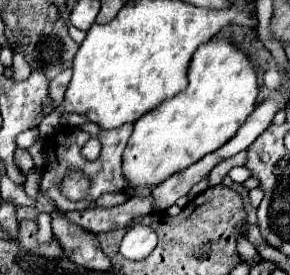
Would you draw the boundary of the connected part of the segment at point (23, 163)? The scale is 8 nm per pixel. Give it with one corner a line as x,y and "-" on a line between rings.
18,148
18,150
16,150
16,164
18,164
18,168
24,172
24,176
26,176
26,172
34,166
30,152
24,150
24,148

